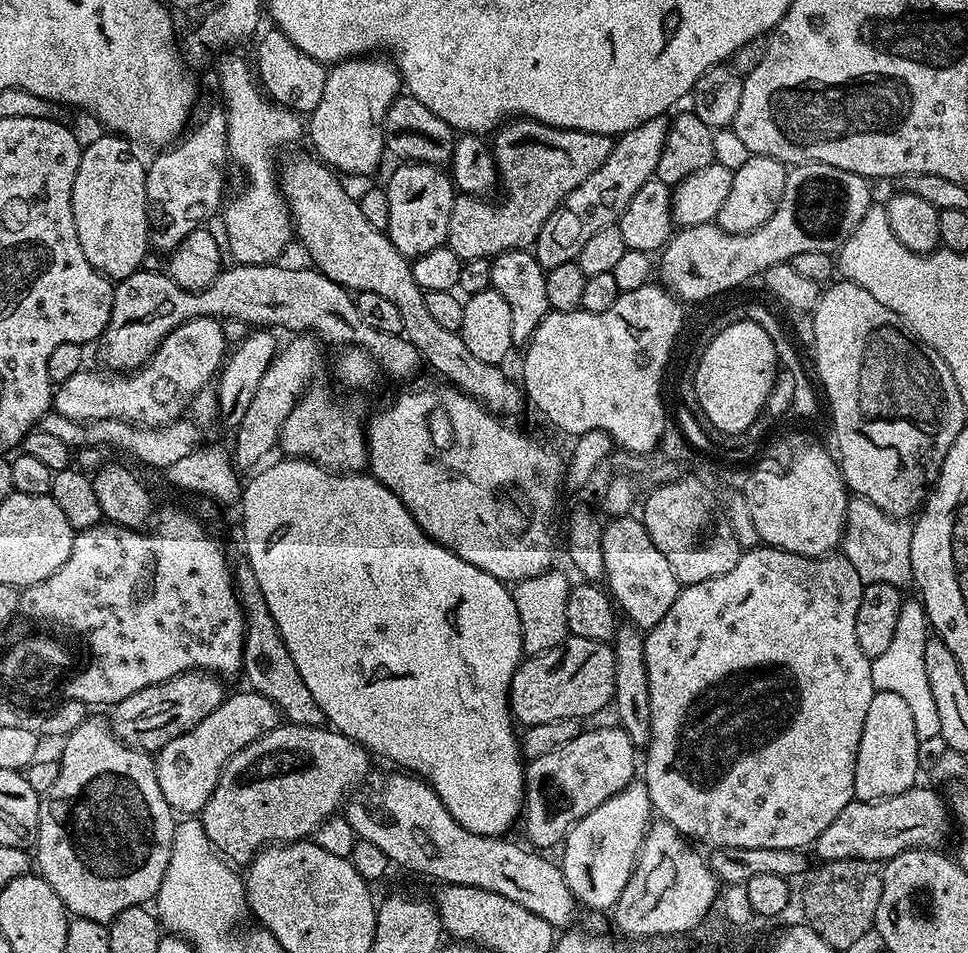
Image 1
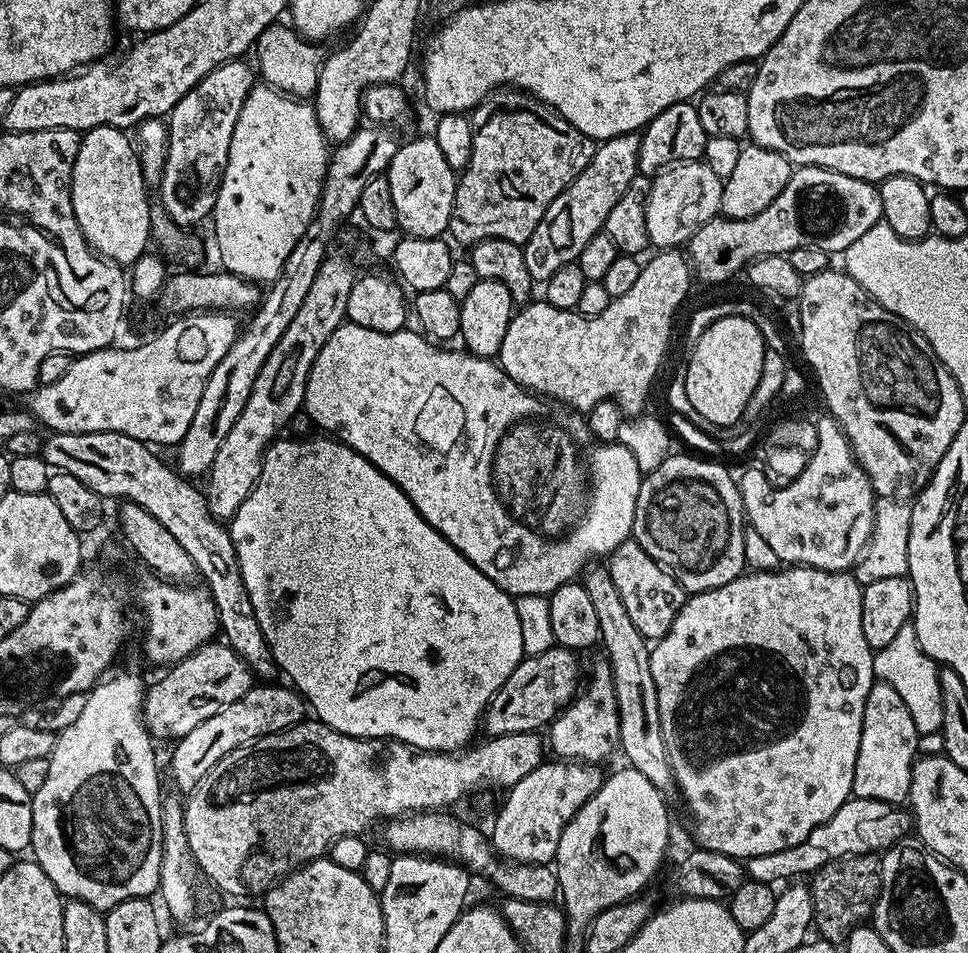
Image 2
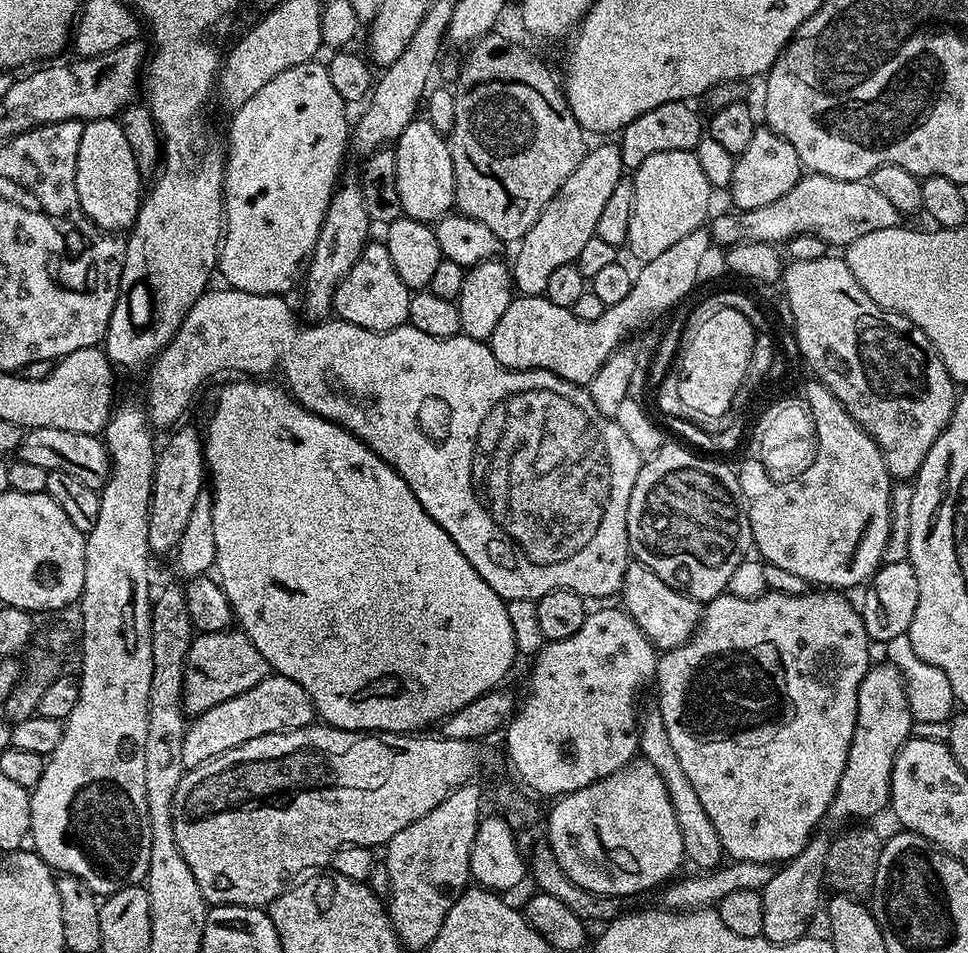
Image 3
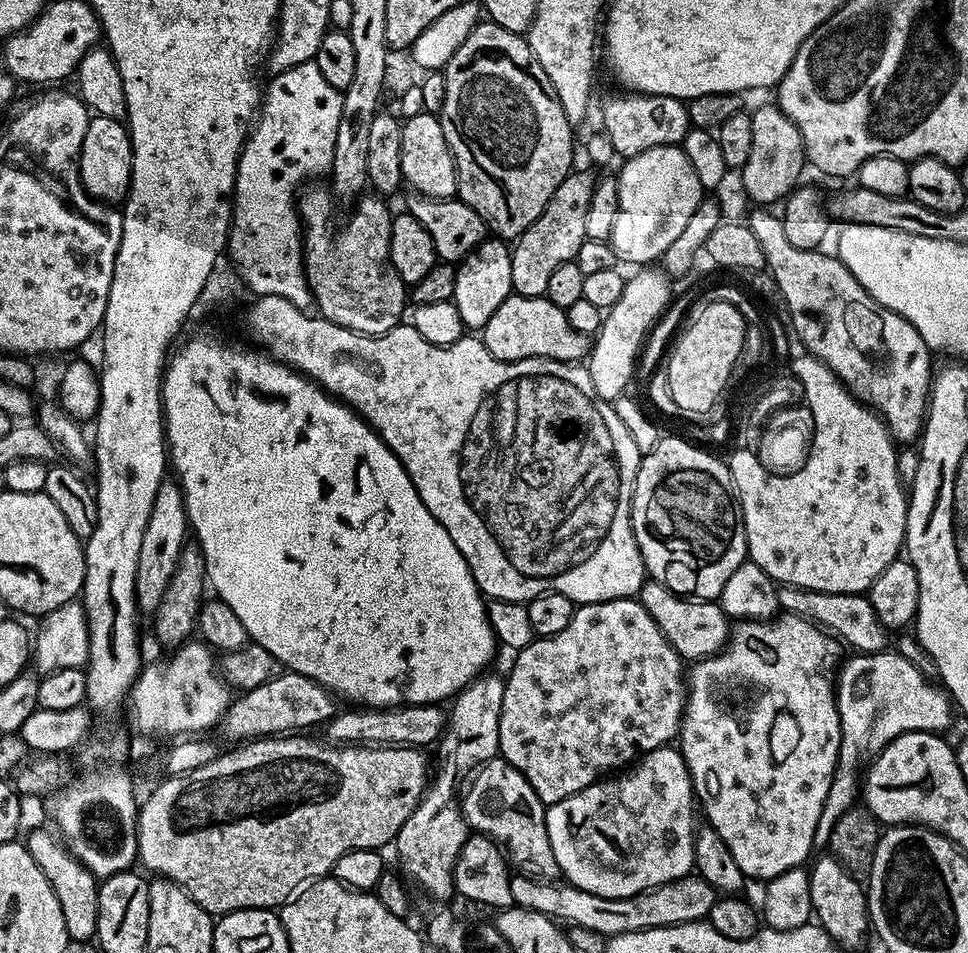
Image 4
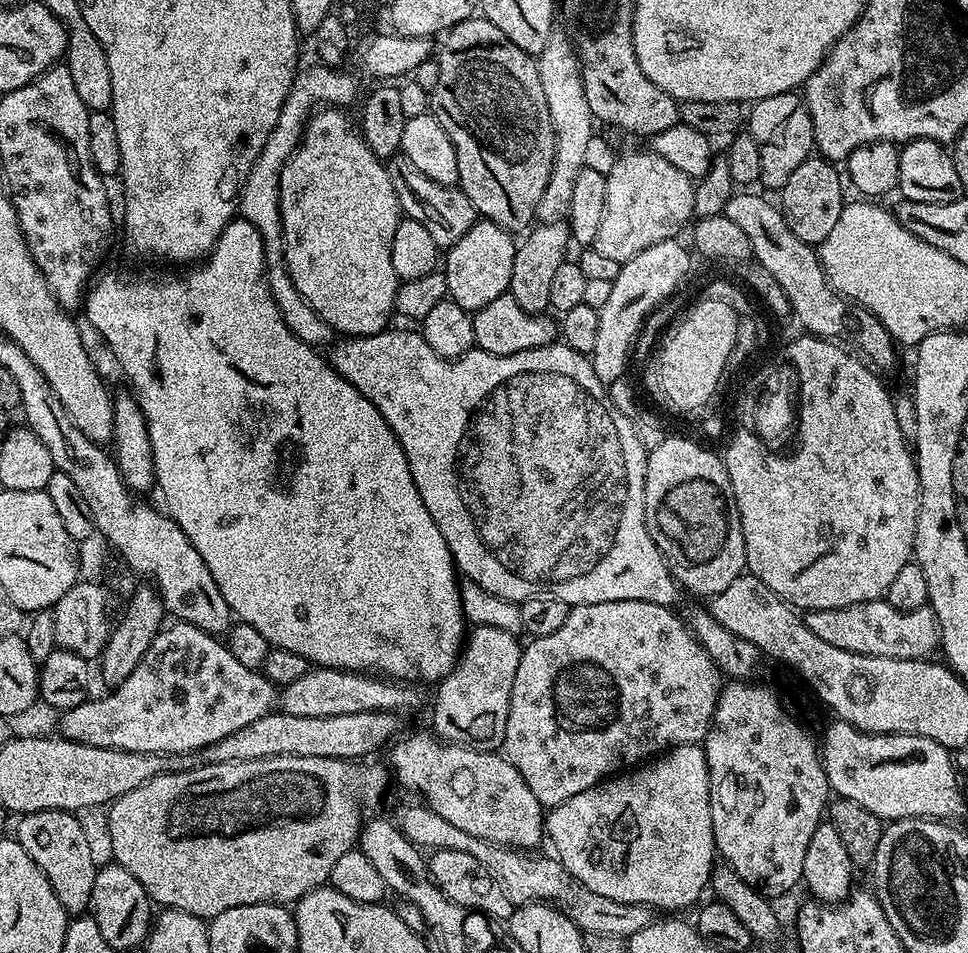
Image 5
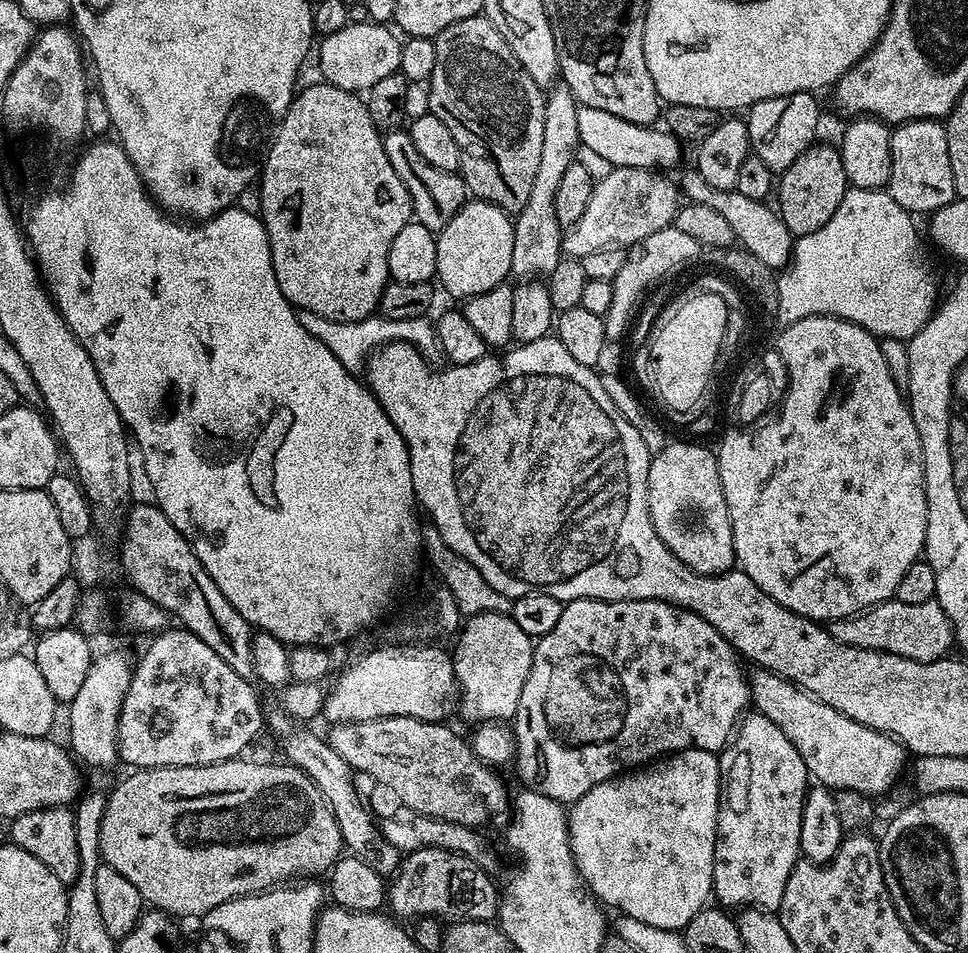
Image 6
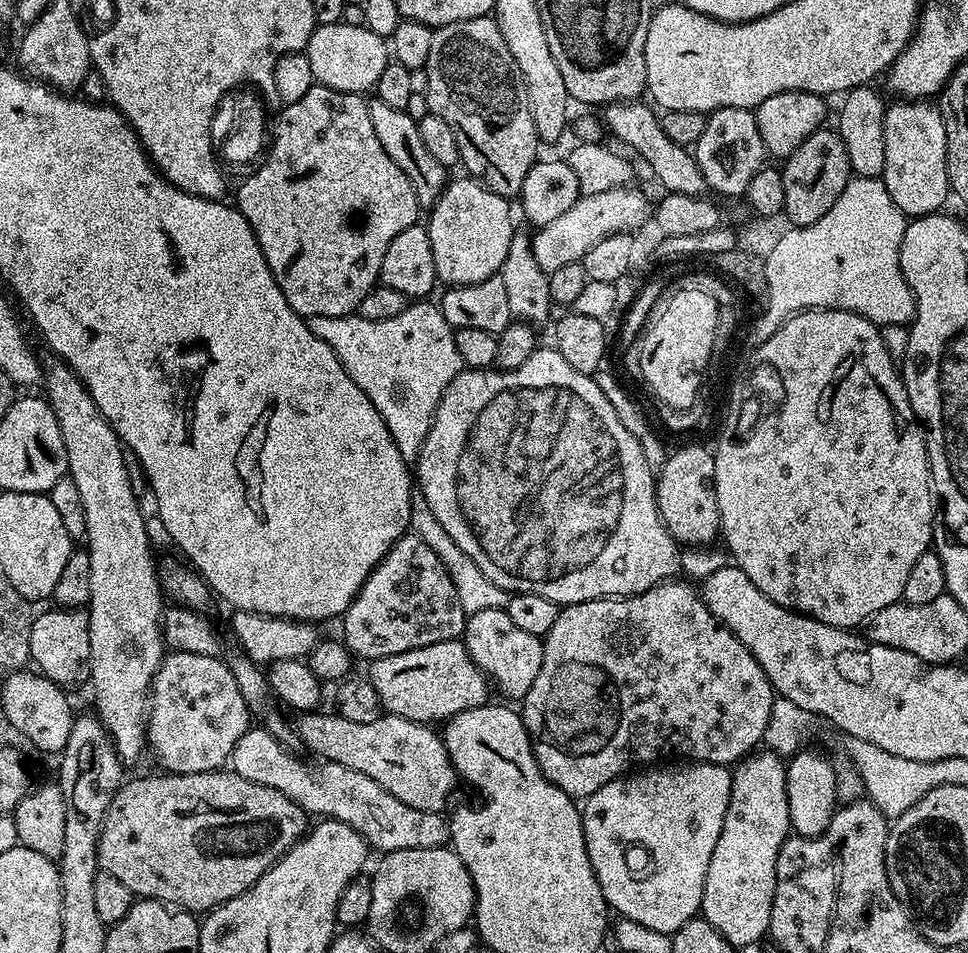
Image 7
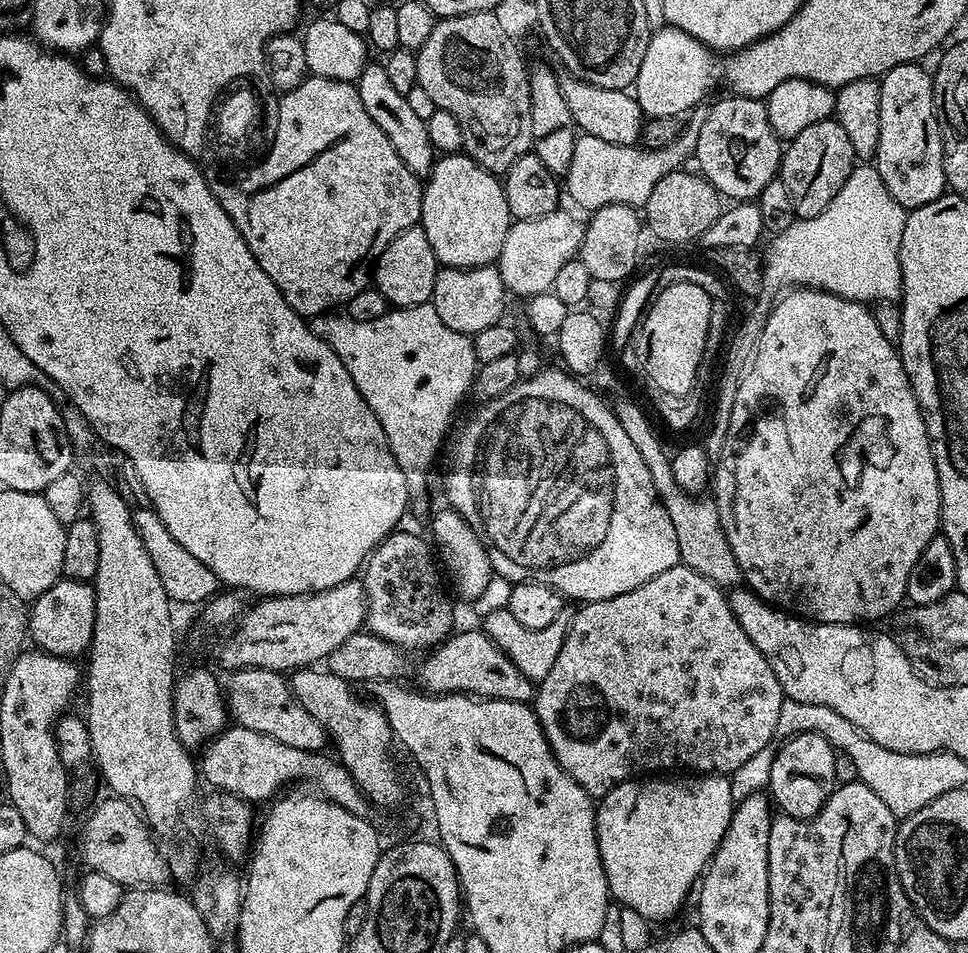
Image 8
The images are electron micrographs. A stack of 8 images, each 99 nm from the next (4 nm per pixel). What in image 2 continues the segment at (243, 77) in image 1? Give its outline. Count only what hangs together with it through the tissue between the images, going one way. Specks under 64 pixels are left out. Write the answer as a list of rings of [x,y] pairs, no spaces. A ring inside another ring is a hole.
[[[265,82],[253,83],[246,102],[242,102],[234,135],[230,137],[230,154],[220,176],[220,189],[210,217],[216,231],[219,267],[223,271],[261,286],[271,285],[282,274],[286,258],[290,258],[294,246],[298,246],[298,238],[306,234],[306,226],[316,216],[329,155],[330,141],[316,117],[315,107],[307,99],[285,95]]]

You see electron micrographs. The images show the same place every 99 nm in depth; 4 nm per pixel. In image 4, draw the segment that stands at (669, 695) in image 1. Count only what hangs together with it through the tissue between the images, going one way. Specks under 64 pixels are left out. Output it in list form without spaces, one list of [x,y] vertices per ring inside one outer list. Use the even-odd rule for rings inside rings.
[[[780,614],[771,620],[739,621],[731,629],[724,651],[704,660],[704,668],[691,665],[678,747],[692,778],[695,799],[699,807],[704,807],[703,819],[730,846],[730,854],[734,854],[734,862],[745,878],[773,880],[786,870],[801,867],[813,855],[818,818],[822,818],[826,794],[834,791],[832,779],[840,763],[842,730],[834,683],[842,664],[840,648],[841,641],[820,625],[801,616]],[[728,680],[748,680],[748,684],[756,680],[756,688],[764,688],[752,716],[740,712],[740,708],[728,712],[728,708],[716,704],[720,684],[728,684]]]

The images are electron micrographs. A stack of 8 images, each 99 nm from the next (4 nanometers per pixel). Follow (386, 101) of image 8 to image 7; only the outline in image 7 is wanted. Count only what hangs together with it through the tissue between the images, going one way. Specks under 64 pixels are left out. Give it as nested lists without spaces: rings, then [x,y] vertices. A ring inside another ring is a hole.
[[[373,99],[368,105],[370,110],[370,122],[374,122],[374,134],[378,134],[378,142],[382,142],[382,150],[390,154],[394,166],[410,178],[410,186],[414,186],[414,194],[418,198],[421,209],[431,209],[432,205],[440,199],[444,193],[444,186],[450,179],[449,169],[442,166],[430,155],[430,149],[422,142],[422,130],[417,117],[411,116],[411,111],[395,108],[386,102]]]

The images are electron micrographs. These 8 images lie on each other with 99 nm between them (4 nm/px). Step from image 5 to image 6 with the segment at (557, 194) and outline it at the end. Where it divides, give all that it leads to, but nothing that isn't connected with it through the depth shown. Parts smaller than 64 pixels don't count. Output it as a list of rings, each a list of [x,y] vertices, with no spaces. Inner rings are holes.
[[[563,84],[555,85],[546,96],[543,118],[541,161],[537,177],[534,178],[530,199],[523,210],[515,215],[514,249],[511,259],[513,275],[520,280],[540,278],[552,273],[562,259],[564,229],[558,222],[554,209],[558,185],[566,172],[566,166],[575,161],[575,151],[579,146],[577,112],[579,105],[572,92]]]

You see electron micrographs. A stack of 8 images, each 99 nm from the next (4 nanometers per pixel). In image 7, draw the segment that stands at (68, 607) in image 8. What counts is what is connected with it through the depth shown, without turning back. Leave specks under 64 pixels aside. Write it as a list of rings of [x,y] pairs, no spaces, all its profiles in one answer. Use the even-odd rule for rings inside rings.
[[[63,606],[57,612],[44,612],[35,617],[30,630],[30,660],[41,676],[53,680],[65,690],[71,690],[75,684],[85,683],[89,675],[90,630],[87,611]]]

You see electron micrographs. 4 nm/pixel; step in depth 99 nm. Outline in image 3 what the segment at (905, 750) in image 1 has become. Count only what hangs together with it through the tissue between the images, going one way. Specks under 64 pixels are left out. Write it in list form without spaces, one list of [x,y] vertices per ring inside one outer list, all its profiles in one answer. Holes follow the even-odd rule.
[[[887,662],[873,663],[862,678],[862,686],[858,686],[856,729],[846,758],[846,770],[842,770],[836,797],[828,807],[829,821],[848,820],[851,816],[876,816],[889,807],[894,758],[900,745],[909,739],[911,728],[914,728],[914,721],[899,670]]]

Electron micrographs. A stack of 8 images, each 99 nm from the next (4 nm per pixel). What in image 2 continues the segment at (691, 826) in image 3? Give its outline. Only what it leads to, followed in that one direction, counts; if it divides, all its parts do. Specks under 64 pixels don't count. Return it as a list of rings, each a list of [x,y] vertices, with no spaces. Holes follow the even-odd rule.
[[[603,563],[589,564],[582,573],[582,583],[586,594],[590,594],[590,603],[598,613],[600,644],[612,671],[620,730],[619,751],[624,752],[628,759],[625,760],[627,767],[638,770],[638,774],[646,774],[646,778],[650,778],[650,782],[654,782],[661,792],[671,793],[670,790],[676,788],[676,780],[670,754],[667,753],[666,739],[662,734],[662,718],[658,714],[658,686],[654,686],[654,673],[650,671],[649,641],[638,634],[638,626],[634,626],[630,619],[630,613],[618,594],[618,586],[614,586],[614,578],[610,578]]]

